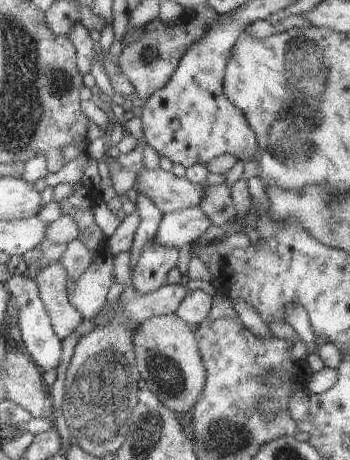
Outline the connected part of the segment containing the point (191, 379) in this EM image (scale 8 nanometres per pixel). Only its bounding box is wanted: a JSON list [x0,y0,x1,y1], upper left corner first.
[135,315,208,413]

